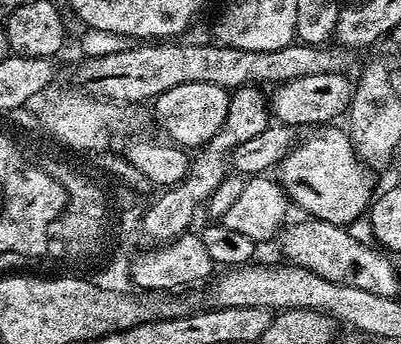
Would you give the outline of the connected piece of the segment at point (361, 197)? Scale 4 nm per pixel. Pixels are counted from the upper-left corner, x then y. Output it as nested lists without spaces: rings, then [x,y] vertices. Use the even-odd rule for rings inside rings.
[[[329,125],[318,135],[305,139],[296,144],[287,156],[287,163],[293,166],[293,171],[285,171],[279,175],[283,190],[292,206],[302,207],[306,216],[314,219],[322,219],[328,223],[334,223],[340,227],[353,225],[357,218],[364,216],[369,210],[369,204],[375,198],[373,191],[373,175],[368,166],[357,157],[357,150],[353,147],[353,141],[349,138],[348,130],[337,128],[337,125]]]

